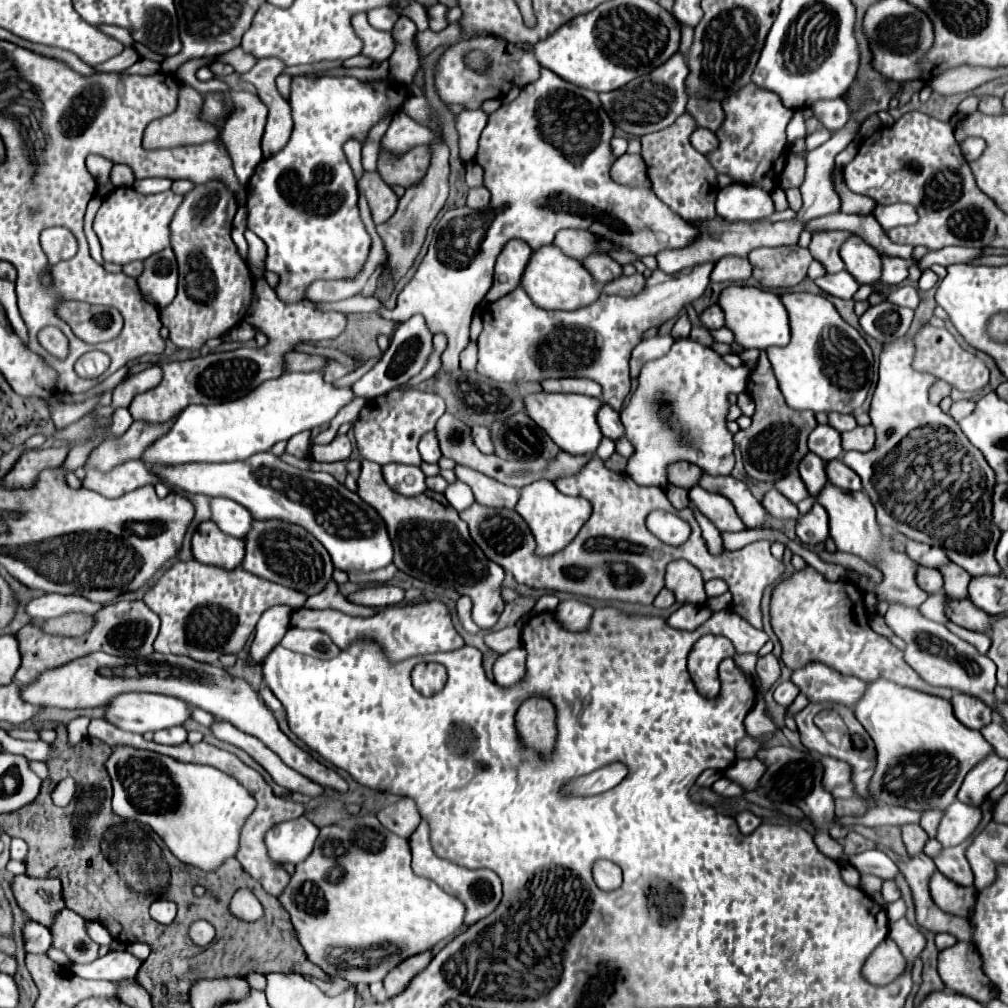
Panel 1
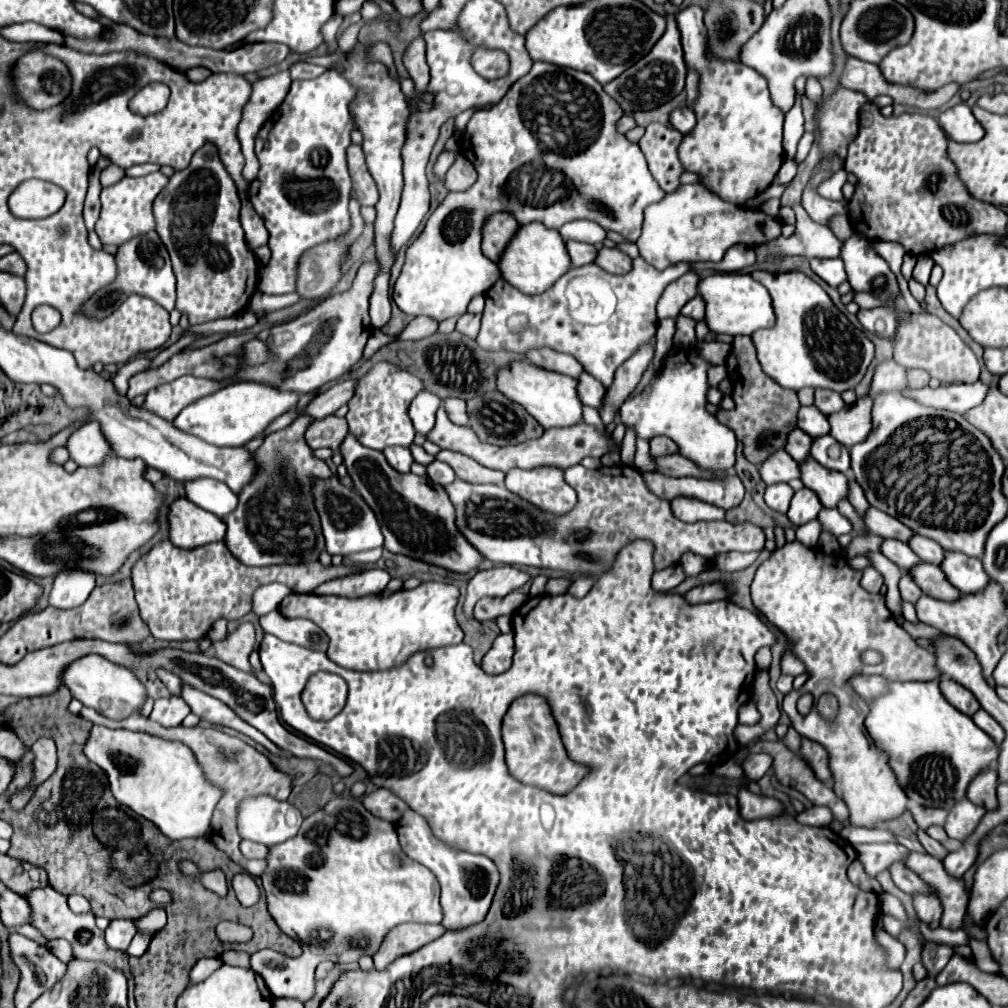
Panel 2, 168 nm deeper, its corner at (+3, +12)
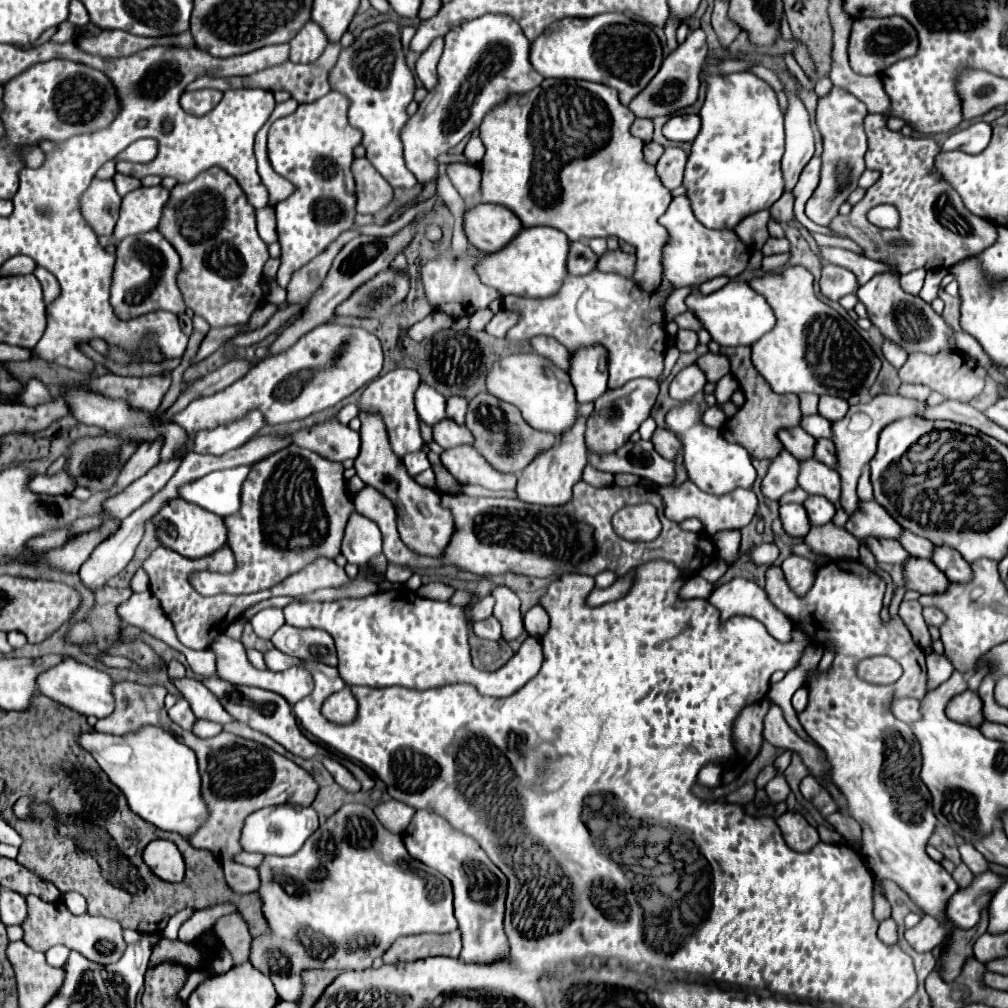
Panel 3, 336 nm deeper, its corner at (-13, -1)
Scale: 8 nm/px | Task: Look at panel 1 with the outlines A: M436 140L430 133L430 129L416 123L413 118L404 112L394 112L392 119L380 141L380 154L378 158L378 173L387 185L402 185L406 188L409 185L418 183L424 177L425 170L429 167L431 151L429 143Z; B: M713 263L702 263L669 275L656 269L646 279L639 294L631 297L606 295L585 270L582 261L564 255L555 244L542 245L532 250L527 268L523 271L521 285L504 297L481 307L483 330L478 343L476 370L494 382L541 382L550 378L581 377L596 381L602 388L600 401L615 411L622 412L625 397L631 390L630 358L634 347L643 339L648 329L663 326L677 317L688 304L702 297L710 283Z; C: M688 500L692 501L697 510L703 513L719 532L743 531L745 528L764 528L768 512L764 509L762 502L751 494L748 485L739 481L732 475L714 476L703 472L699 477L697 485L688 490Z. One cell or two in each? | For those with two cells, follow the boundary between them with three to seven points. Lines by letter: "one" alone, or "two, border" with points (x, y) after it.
A: two, border (427, 145), (419, 144), (410, 148), (402, 155), (394, 155), (387, 150), (381, 149)
B: two, border (520, 286), (533, 303), (545, 309), (573, 310), (588, 304), (601, 292)
C: two, border (697, 486), (710, 492), (722, 494), (734, 507), (736, 514), (745, 527)

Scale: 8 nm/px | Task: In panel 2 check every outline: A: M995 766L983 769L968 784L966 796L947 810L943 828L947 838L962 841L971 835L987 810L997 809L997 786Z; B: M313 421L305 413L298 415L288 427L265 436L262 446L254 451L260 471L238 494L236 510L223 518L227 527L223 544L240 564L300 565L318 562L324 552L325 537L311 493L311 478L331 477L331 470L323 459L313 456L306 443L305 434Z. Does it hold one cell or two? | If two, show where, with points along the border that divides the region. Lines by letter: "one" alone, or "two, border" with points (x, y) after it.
A: two, border (966, 795), (970, 800), (987, 809)
B: one

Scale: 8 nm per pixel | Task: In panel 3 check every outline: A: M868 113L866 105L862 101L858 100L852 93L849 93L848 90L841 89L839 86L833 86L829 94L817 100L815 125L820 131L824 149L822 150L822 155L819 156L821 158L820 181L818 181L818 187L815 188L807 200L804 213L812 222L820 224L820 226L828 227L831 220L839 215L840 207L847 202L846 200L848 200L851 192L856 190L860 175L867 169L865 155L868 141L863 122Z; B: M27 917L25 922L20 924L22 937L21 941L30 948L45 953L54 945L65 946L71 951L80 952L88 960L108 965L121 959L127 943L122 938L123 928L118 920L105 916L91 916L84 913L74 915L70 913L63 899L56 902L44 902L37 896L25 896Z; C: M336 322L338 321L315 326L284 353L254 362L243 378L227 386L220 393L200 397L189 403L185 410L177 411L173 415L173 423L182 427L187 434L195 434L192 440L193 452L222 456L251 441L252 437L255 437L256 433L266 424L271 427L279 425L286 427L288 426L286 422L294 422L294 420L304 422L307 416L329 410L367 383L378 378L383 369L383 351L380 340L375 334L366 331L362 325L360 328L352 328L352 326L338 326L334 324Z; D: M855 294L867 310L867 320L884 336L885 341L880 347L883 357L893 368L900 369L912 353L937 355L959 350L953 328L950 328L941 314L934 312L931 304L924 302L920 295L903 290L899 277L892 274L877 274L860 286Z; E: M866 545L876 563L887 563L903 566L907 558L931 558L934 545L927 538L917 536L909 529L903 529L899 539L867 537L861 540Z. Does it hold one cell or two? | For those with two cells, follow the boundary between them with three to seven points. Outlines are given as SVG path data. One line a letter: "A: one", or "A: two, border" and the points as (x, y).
A: one
B: one
C: two, border (267, 423), (263, 415), (254, 409), (227, 424), (194, 433)
D: two, border (885, 339), (897, 343), (908, 354)
E: two, border (897, 539), (899, 544), (911, 556)

